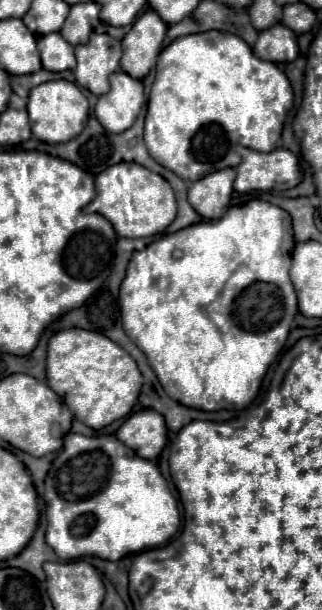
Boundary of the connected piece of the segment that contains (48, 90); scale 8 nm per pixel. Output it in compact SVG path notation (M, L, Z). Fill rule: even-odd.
M64 79L48 81L30 91L28 115L32 125L32 135L44 143L64 143L78 137L88 121L88 99L82 91Z

